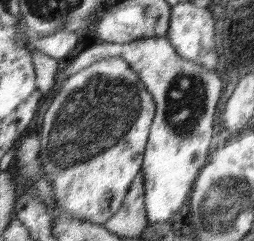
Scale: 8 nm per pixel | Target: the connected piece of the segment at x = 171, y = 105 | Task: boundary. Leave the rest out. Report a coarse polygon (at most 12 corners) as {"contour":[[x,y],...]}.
{"contour":[[167,35],[80,50],[59,87],[120,57],[156,111],[142,163],[148,224],[207,165],[221,78]]}

